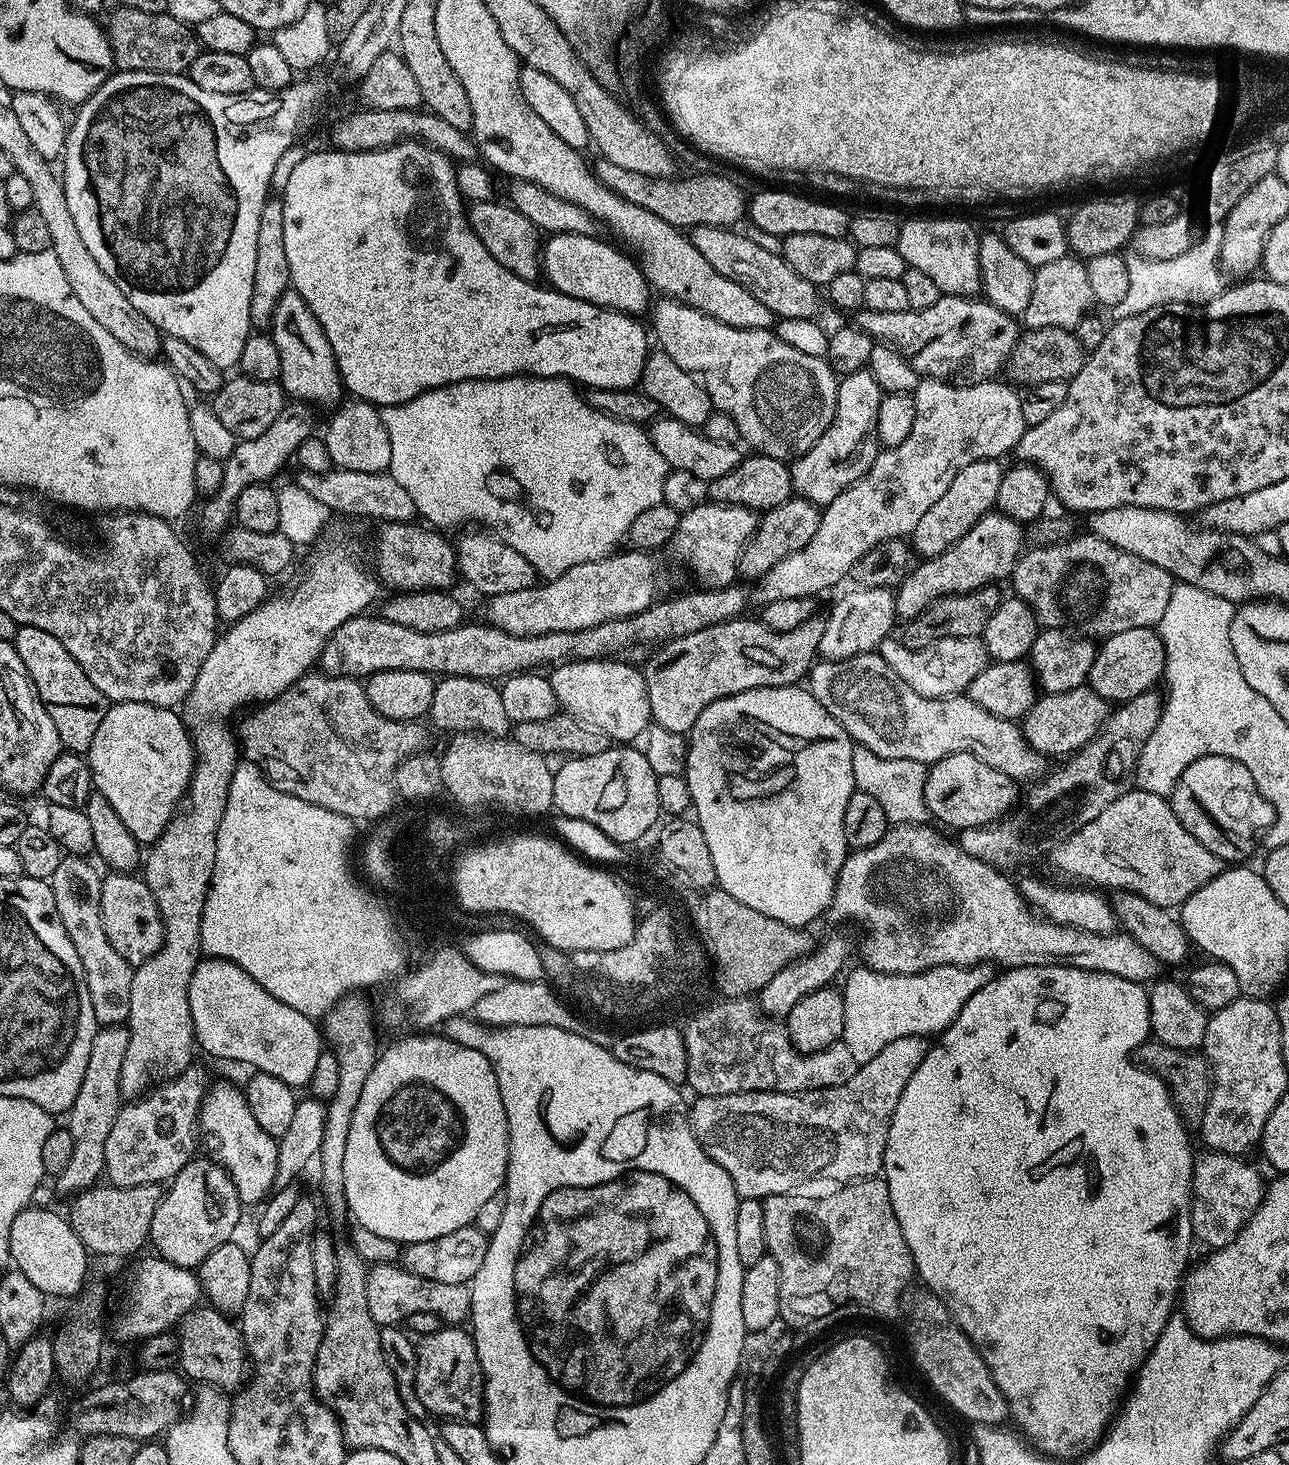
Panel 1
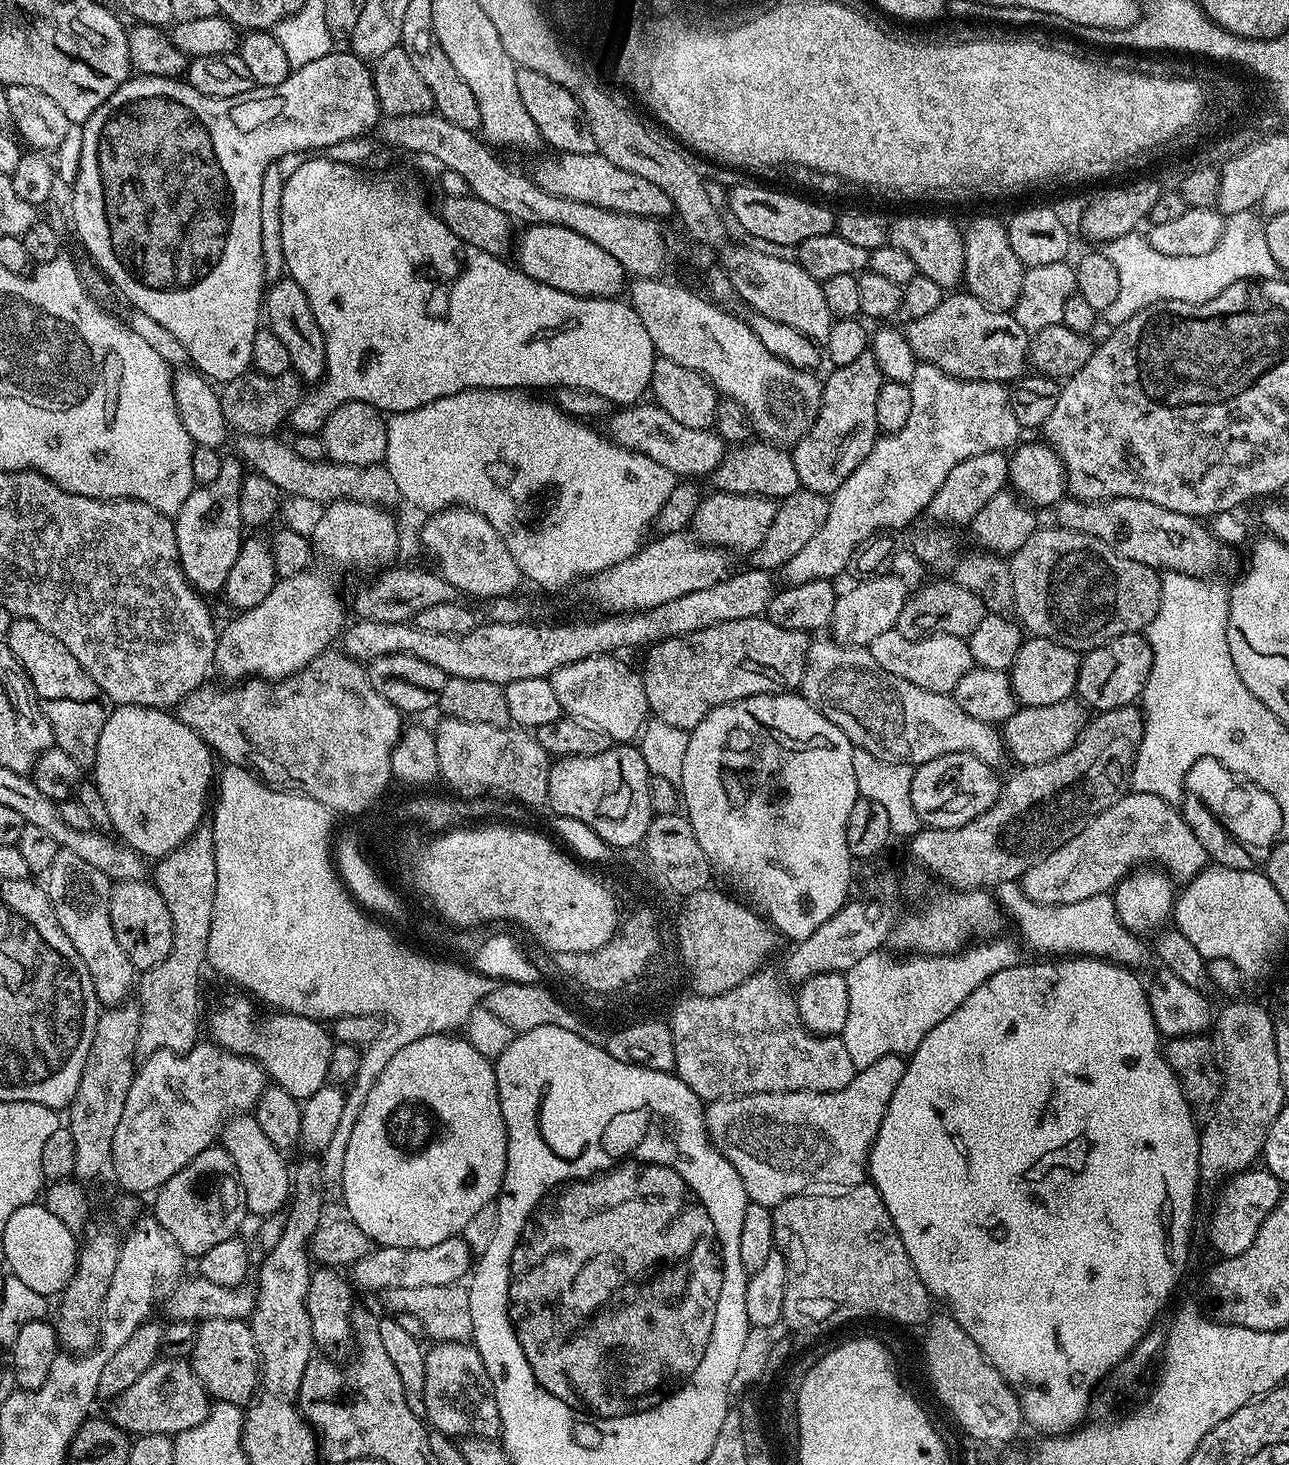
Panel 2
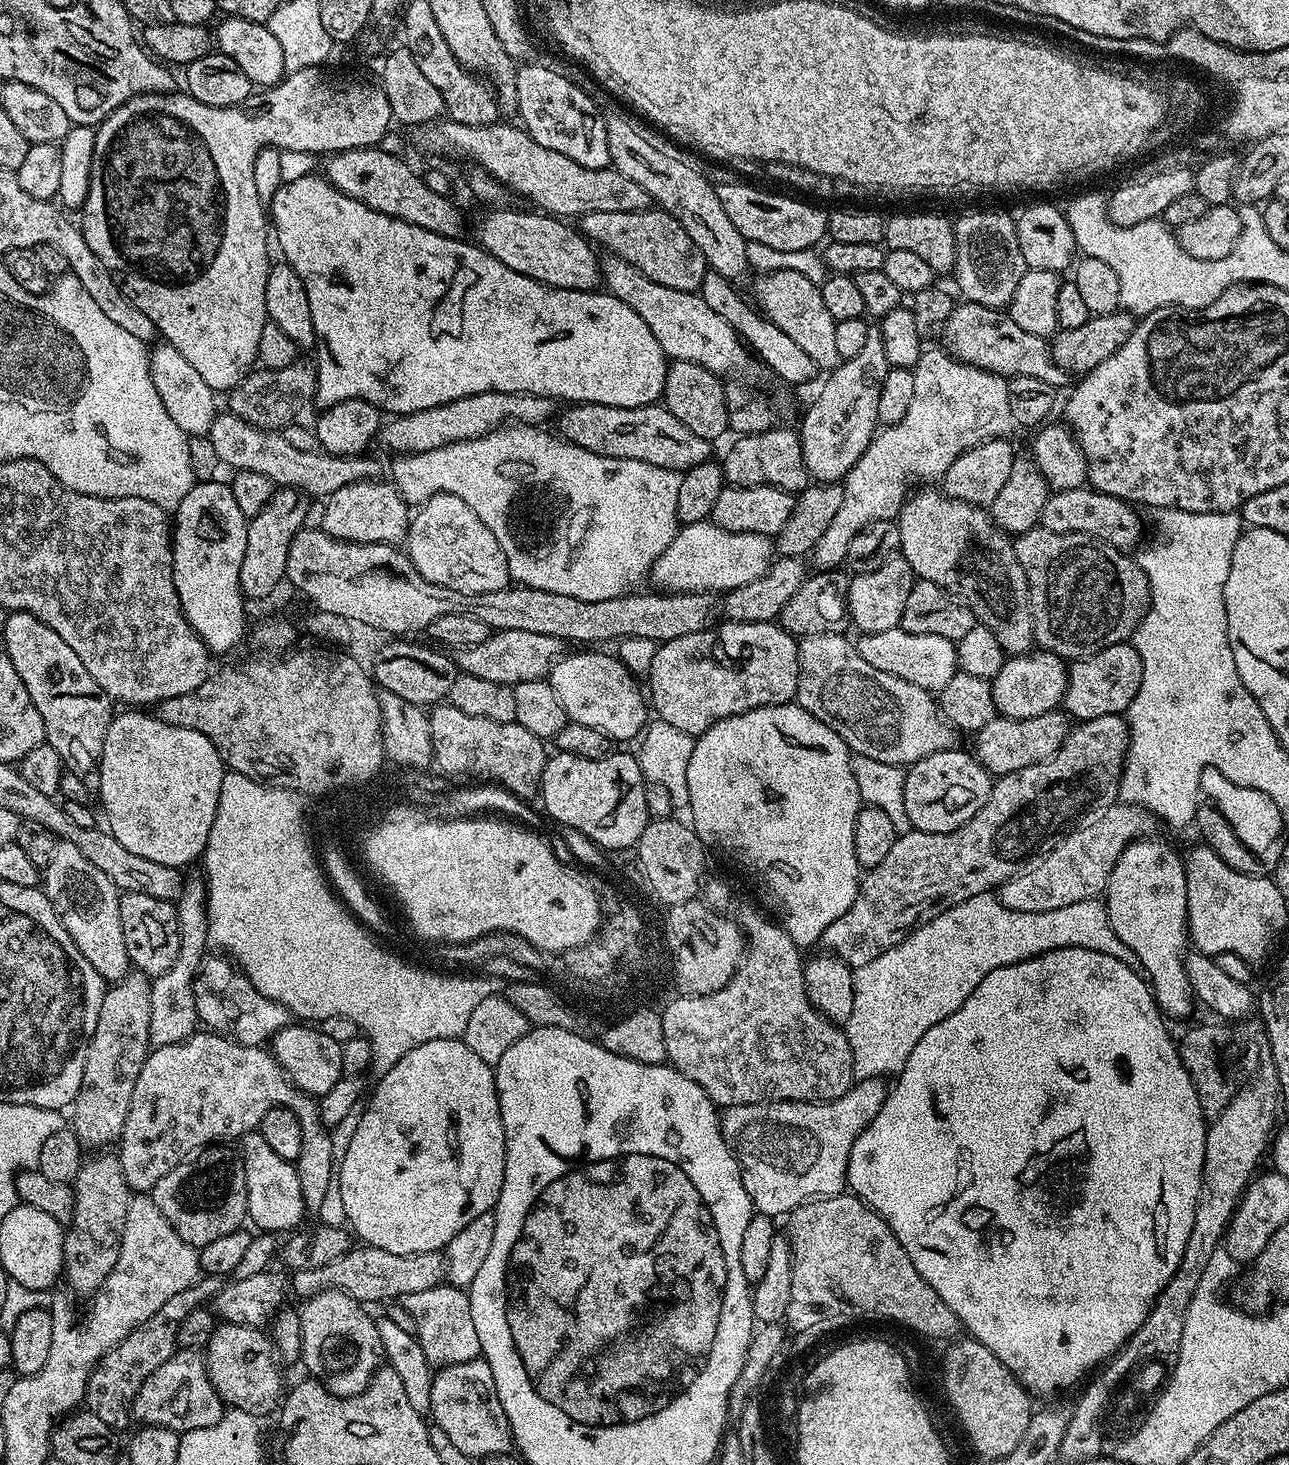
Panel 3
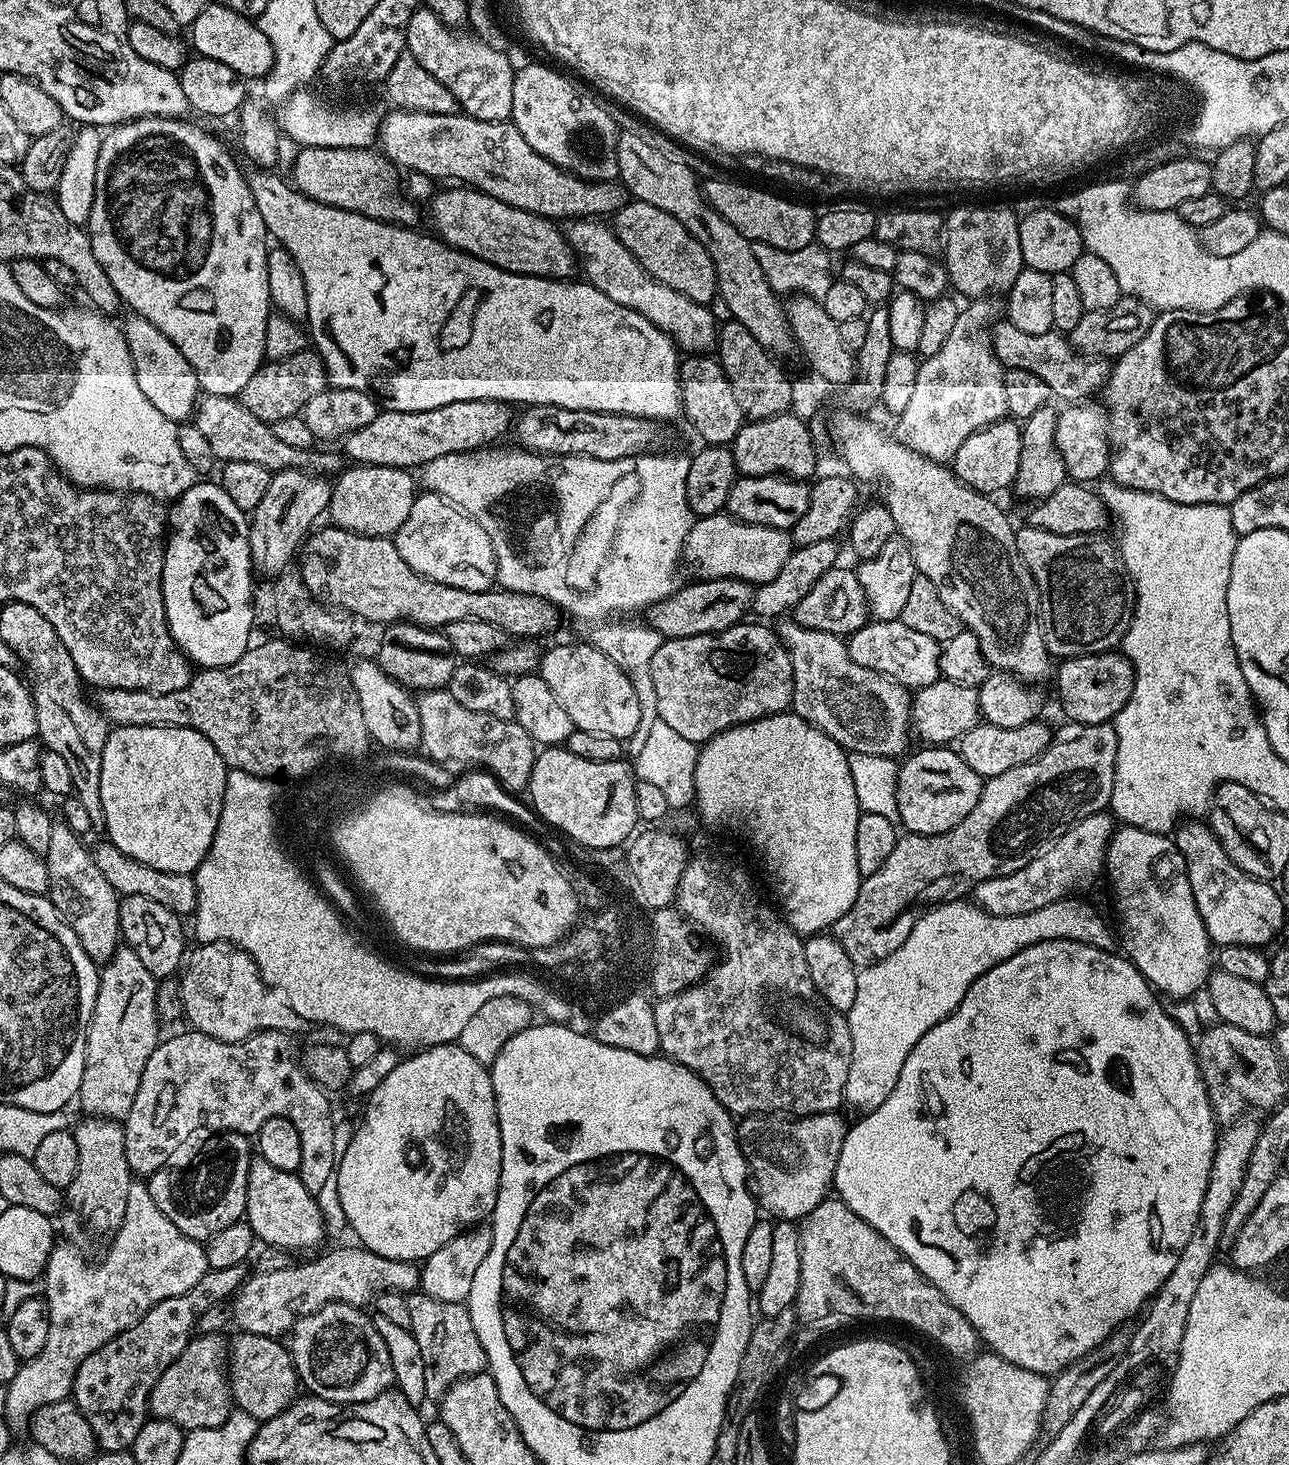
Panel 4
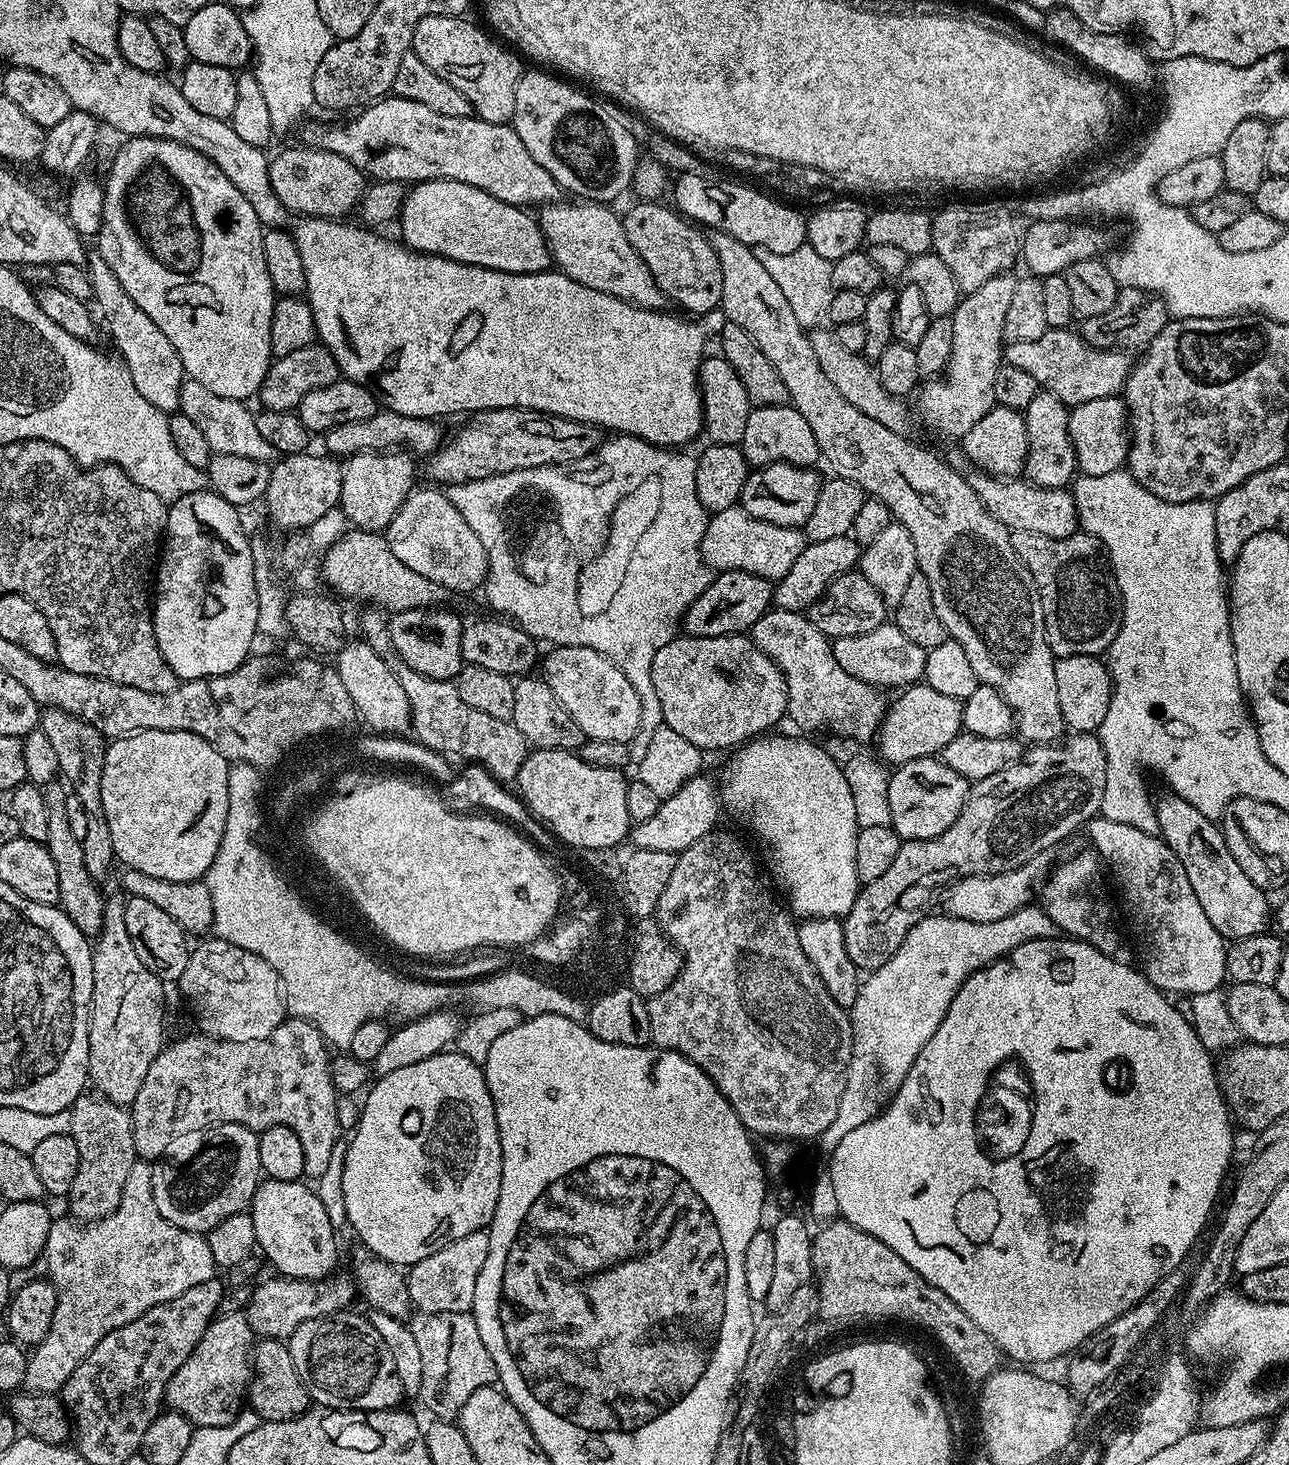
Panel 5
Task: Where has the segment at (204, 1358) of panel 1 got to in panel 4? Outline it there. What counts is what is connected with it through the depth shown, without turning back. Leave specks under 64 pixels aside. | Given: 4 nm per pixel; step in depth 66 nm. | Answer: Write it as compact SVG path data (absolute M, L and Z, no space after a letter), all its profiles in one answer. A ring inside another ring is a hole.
M237 1331L235 1335L236 1337L231 1337L226 1361L228 1385L232 1391L235 1407L239 1411L250 1414L250 1418L254 1418L258 1422L263 1422L282 1414L298 1396L298 1391L296 1392L296 1388L298 1389L298 1377L296 1367L292 1361L291 1351L285 1345L283 1348L280 1345L283 1343L274 1336L263 1336L262 1334L250 1334L249 1332L241 1331Z

